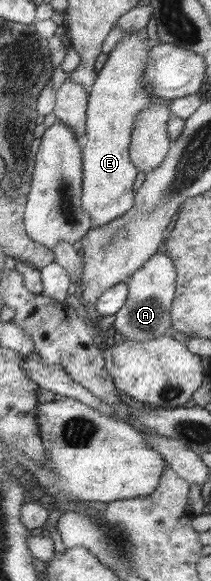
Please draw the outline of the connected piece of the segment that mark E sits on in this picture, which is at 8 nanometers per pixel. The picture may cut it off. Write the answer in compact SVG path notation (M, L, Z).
M143 28L136 32L130 32L128 37L120 39L107 55L107 61L101 70L96 73L91 89L87 94L86 130L81 140L81 206L90 216L93 226L104 225L114 218L120 217L125 211L131 209L135 193L132 192L134 177L138 175L134 164L131 162L129 146L133 125L135 125L136 114L142 112L148 106L148 95L146 95L146 81L144 81L144 65L149 59L148 50L152 45L148 43L148 35Z

